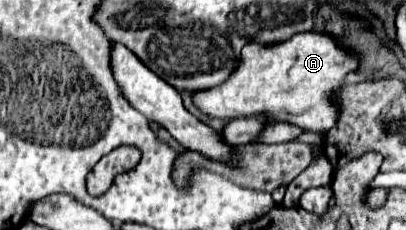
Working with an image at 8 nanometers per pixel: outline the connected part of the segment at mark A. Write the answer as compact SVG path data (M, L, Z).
M318 32L294 34L270 46L250 42L228 80L214 88L192 92L192 102L208 118L230 122L234 118L262 116L268 124L286 122L304 132L320 134L330 130L338 118L338 110L330 100L332 92L342 86L344 76L356 66L356 58L336 46L334 38Z

